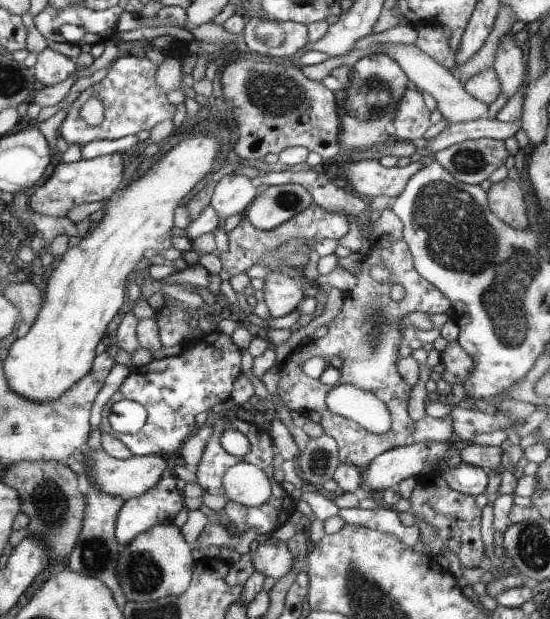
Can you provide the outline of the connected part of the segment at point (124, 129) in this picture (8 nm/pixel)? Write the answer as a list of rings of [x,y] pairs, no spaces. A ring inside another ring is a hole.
[[[129,53],[119,57],[113,61],[107,77],[96,85],[87,87],[73,105],[69,105],[67,116],[63,119],[63,123],[59,125],[57,134],[63,138],[67,144],[87,144],[91,141],[116,141],[128,137],[135,136],[139,131],[151,130],[153,125],[157,125],[159,121],[173,119],[176,107],[171,105],[165,97],[165,93],[156,85],[155,75],[160,65],[153,64],[146,57],[135,57]],[[96,95],[103,101],[105,107],[105,118],[101,125],[92,127],[86,125],[81,117],[79,117],[79,109],[85,101]]]

